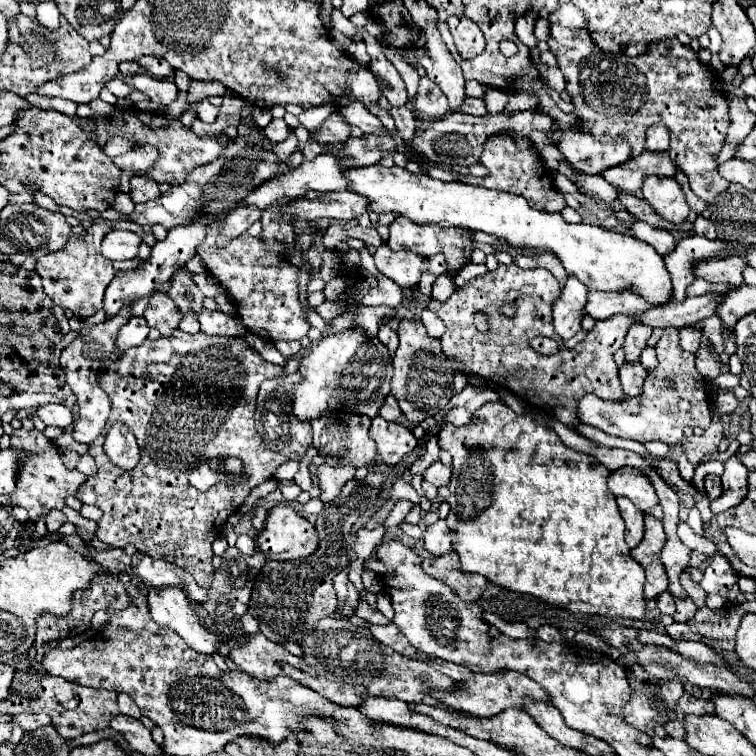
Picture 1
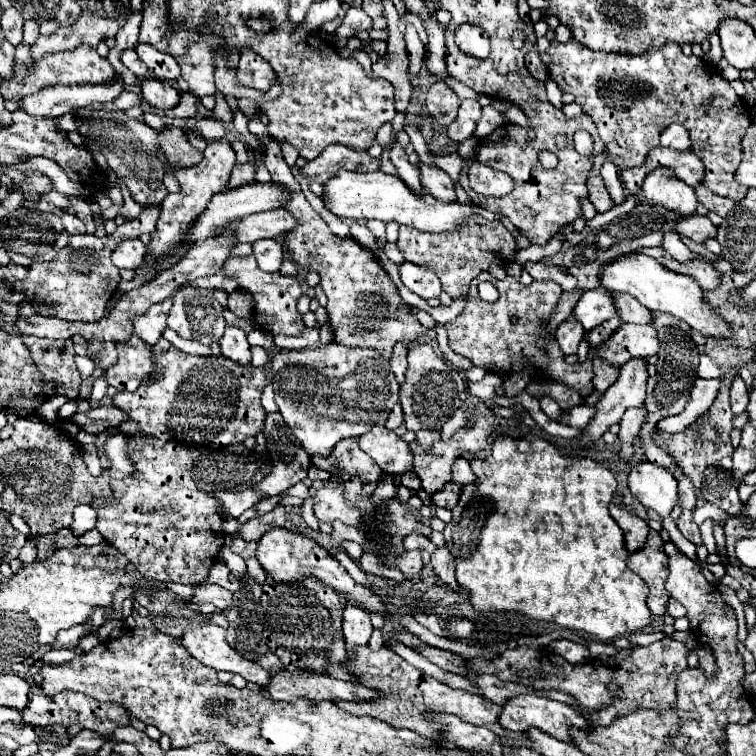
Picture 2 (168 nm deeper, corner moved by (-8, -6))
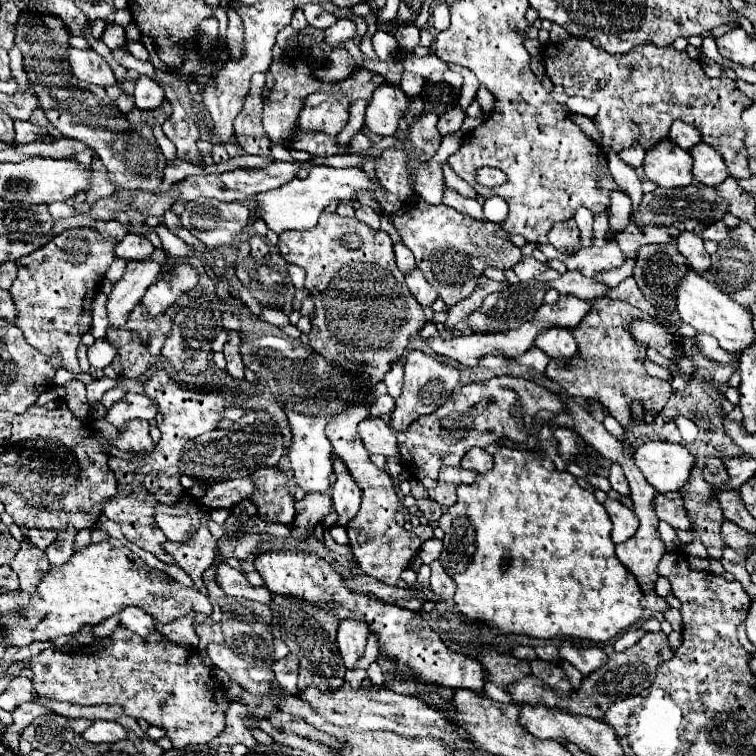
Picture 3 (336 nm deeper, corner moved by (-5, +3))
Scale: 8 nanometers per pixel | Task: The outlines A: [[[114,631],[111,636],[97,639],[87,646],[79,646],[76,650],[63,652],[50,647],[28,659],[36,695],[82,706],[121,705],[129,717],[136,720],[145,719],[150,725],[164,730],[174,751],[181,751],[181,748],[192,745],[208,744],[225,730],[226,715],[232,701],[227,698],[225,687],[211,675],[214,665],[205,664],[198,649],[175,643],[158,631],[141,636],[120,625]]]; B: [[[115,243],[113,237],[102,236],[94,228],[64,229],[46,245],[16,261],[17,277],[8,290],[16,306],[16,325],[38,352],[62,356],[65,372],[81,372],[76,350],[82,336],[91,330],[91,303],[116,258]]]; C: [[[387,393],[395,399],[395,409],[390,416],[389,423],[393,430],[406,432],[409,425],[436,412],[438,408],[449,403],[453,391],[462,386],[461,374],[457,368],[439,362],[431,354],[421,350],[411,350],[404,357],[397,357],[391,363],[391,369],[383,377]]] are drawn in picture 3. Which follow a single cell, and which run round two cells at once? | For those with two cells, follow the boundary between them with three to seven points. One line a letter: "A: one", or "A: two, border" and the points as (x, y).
A: one
B: one
C: two, border (403, 358), (403, 382), (400, 393), (395, 399)

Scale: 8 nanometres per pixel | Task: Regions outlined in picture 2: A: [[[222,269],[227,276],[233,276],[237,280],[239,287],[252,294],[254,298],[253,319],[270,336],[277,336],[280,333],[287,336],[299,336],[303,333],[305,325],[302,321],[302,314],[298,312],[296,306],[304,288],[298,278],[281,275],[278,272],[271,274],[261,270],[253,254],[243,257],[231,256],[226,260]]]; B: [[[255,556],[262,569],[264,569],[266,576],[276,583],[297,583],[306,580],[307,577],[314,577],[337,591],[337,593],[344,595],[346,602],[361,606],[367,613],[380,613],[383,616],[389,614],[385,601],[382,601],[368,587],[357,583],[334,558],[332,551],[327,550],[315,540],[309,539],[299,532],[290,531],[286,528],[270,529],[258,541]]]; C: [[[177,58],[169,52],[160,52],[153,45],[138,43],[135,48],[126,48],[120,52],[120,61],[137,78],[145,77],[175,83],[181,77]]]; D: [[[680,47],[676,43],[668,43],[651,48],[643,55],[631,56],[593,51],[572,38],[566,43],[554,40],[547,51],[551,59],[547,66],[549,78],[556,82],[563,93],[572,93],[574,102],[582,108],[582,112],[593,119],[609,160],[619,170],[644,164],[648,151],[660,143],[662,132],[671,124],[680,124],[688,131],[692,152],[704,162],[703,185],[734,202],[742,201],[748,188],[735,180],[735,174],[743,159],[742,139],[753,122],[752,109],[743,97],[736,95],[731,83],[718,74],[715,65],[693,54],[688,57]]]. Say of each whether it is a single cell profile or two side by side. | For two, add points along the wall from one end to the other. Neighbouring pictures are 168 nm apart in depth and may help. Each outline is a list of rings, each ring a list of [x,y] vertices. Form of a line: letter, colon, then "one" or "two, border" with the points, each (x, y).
A: one
B: one
C: two, border (135, 48), (135, 53), (147, 68), (148, 76)
D: one

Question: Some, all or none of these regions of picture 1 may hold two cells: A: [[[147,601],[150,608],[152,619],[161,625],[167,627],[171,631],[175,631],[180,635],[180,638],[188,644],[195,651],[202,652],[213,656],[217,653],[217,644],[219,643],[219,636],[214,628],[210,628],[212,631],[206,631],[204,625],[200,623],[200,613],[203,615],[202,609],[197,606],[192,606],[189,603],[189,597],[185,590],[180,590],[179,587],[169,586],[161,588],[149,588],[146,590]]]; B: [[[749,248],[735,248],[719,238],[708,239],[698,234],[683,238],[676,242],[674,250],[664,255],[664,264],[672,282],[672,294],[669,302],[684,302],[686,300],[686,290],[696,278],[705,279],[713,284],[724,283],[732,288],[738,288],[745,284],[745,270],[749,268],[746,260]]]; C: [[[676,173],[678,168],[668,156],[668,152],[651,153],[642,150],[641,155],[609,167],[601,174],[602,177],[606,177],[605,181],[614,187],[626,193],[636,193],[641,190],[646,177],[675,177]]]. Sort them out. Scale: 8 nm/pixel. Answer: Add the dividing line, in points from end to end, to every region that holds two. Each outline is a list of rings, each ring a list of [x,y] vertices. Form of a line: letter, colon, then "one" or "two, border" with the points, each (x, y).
A: one
B: two, border (745, 259), (734, 255), (724, 258), (708, 258), (694, 269), (694, 274), (697, 277)
C: one

